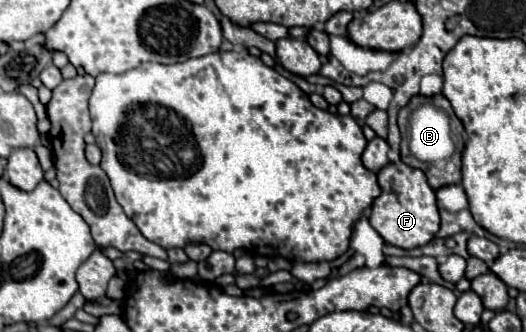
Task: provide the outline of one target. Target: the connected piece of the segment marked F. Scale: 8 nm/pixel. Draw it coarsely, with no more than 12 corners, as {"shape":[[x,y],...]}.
{"shape":[[379,171],[369,223],[391,245],[427,245],[439,207],[425,173]]}

